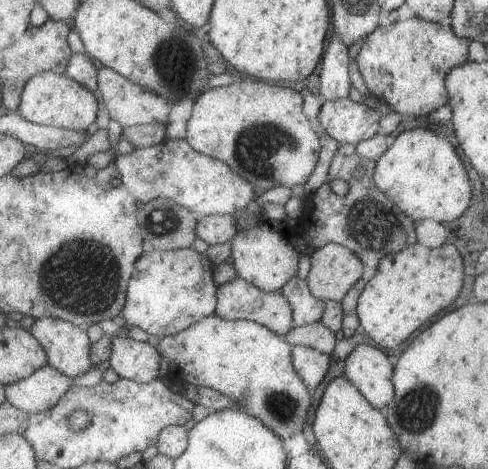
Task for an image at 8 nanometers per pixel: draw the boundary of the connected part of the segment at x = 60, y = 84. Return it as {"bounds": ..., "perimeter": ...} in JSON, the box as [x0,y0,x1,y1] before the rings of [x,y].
{"bounds":[18,71,99,131],"perimeter":[[[43,71],[34,76],[25,86],[18,110],[23,118],[32,123],[84,131],[88,130],[89,126],[97,120],[99,102],[91,89],[84,84],[79,84],[69,75]]]}

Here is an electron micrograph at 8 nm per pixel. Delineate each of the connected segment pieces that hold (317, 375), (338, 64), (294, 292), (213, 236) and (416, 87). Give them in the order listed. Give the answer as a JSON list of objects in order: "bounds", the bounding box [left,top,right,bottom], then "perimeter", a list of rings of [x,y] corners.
[{"bounds":[292,345,331,390],"perimeter":[[[295,345],[292,357],[297,372],[311,390],[317,388],[327,378],[327,372],[331,368],[331,356],[328,354],[309,347]]]},{"bounds":[319,30,352,101],"perimeter":[[[334,30],[322,59],[319,93],[329,101],[347,97],[352,85],[350,72],[348,44]]]},{"bounds":[281,278,326,327],"perimeter":[[[307,278],[291,279],[281,292],[288,298],[294,308],[294,326],[302,327],[322,320],[326,302],[317,298],[311,290]]]},{"bounds":[197,215,239,246],"perimeter":[[[204,215],[197,227],[199,238],[209,246],[229,243],[239,231],[239,224],[233,215]]]},{"bounds":[357,16,470,116],"perimeter":[[[414,16],[404,21],[382,23],[363,42],[357,54],[358,67],[368,84],[371,94],[387,101],[394,112],[409,116],[427,116],[433,110],[450,102],[446,80],[452,68],[465,64],[470,60],[470,40],[455,34],[450,22],[436,23]]]}]

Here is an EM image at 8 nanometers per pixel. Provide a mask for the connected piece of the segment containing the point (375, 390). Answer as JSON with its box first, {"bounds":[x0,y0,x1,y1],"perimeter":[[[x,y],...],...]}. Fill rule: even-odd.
{"bounds":[343,344,398,408],"perimeter":[[[360,344],[344,361],[343,374],[347,375],[372,405],[383,408],[395,398],[393,374],[397,358],[398,355],[387,354],[381,348]]]}

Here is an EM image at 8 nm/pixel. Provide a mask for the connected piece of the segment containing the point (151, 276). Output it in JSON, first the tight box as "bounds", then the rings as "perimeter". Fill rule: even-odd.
{"bounds":[123,247,218,338],"perimeter":[[[193,247],[188,249],[177,249],[160,251],[153,248],[152,251],[142,254],[143,260],[137,262],[128,288],[128,299],[123,309],[123,318],[127,327],[137,326],[148,334],[159,338],[179,334],[182,330],[193,326],[208,316],[215,315],[218,307],[218,284],[213,280],[213,267],[205,252],[199,253]]]}

